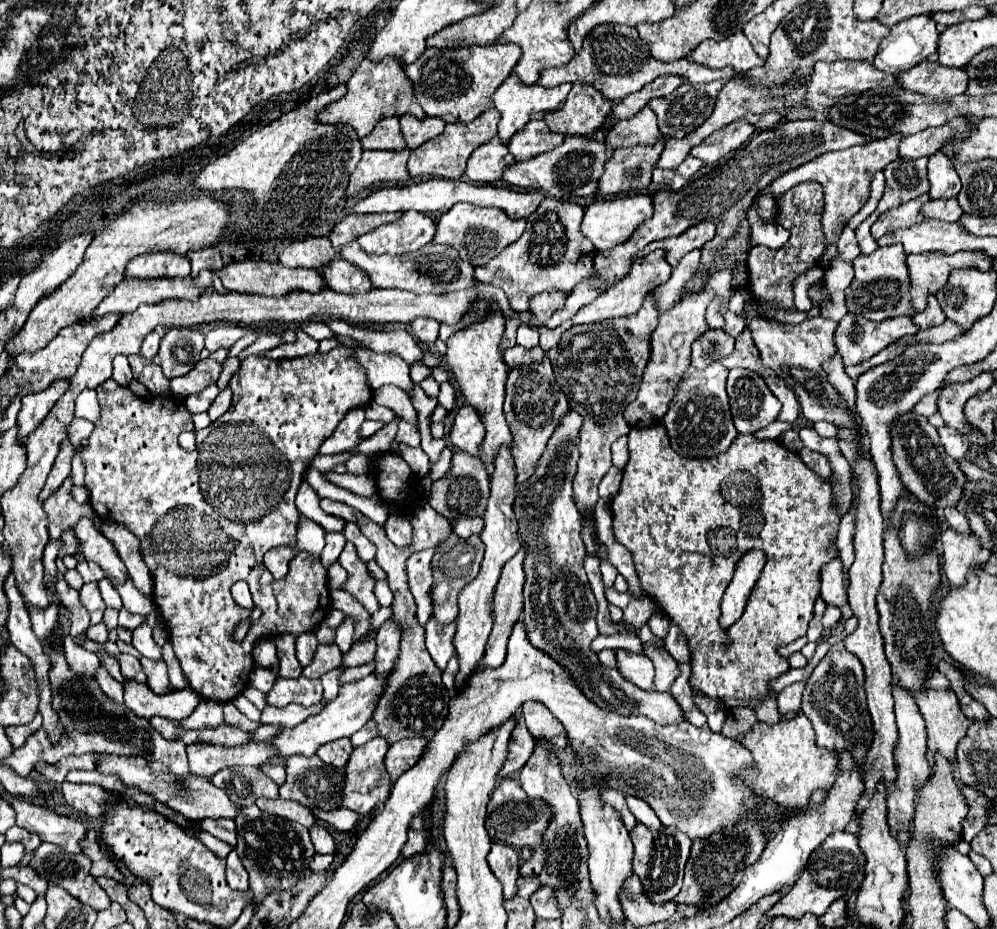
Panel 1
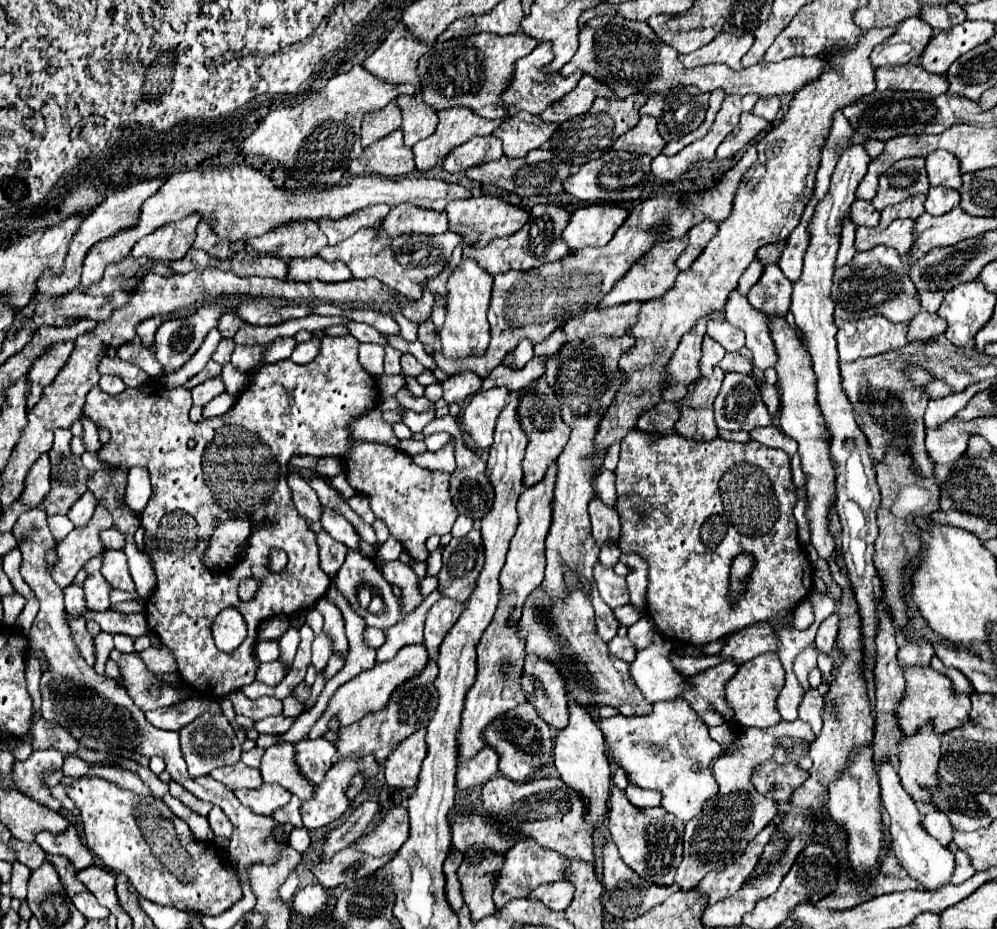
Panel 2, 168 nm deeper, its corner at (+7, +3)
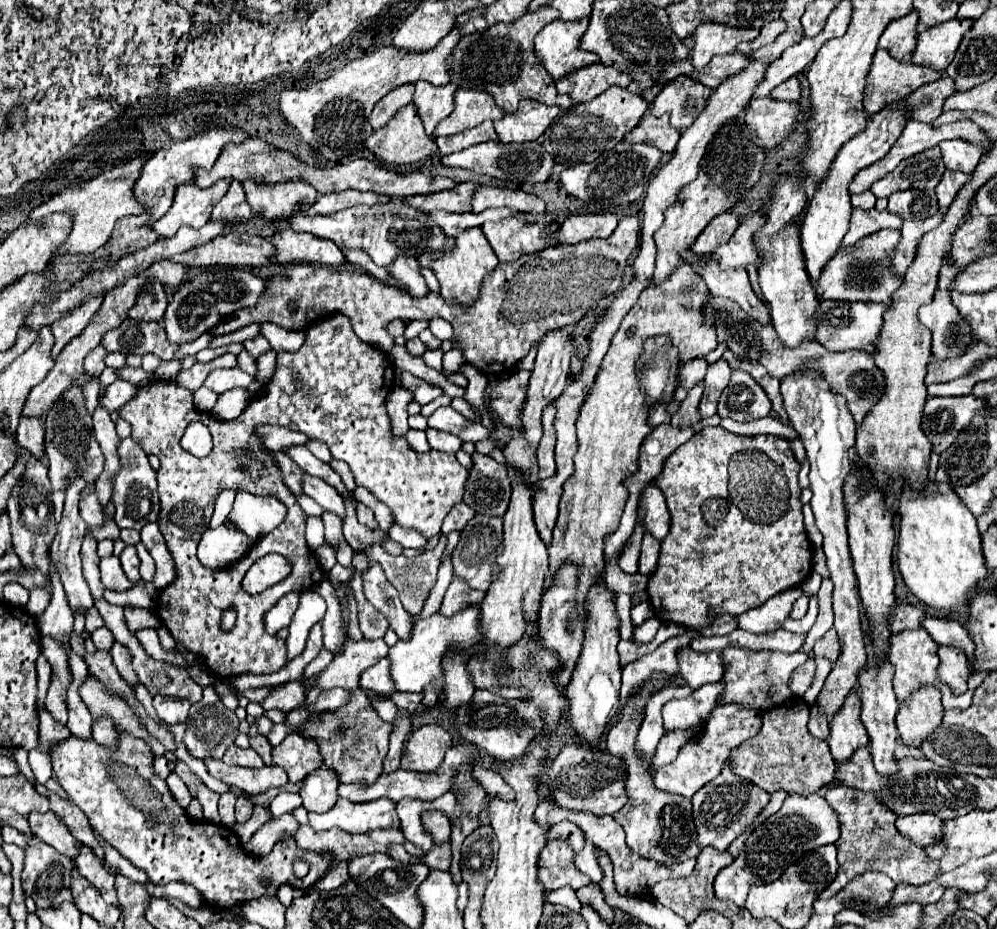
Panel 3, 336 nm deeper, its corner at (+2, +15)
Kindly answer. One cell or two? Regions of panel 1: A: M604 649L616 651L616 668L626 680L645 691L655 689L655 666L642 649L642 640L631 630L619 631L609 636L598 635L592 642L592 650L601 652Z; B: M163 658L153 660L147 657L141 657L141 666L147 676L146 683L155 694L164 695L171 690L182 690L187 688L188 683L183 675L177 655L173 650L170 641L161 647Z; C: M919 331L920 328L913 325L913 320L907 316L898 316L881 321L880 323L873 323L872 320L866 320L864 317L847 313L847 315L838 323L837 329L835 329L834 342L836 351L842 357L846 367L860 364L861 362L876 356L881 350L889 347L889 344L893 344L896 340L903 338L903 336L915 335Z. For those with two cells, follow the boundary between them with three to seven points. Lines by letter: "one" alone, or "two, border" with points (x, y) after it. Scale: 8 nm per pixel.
A: two, border (615, 650), (621, 648), (632, 652), (642, 652)
B: two, border (162, 658), (167, 669), (167, 679), (170, 687)
C: one

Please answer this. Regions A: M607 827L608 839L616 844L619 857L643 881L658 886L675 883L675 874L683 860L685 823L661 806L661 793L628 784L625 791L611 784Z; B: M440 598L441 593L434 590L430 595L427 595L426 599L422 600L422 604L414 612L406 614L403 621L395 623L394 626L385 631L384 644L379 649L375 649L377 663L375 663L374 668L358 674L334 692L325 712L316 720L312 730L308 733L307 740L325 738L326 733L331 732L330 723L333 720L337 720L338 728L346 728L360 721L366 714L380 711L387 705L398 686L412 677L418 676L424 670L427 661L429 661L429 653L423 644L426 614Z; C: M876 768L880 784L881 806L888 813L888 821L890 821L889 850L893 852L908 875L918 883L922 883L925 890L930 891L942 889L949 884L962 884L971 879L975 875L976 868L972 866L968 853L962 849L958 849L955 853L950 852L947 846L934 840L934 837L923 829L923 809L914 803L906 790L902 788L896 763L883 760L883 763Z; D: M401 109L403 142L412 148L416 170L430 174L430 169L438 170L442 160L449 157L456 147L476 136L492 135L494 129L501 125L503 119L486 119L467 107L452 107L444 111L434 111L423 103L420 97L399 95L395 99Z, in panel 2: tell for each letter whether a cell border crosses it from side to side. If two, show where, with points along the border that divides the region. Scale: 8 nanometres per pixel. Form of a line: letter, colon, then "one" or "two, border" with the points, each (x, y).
A: two, border (625, 791), (624, 794), (629, 802), (637, 808), (660, 806)
B: two, border (422, 643), (406, 644), (388, 660), (377, 662)
C: two, border (955, 853), (955, 866), (950, 877), (951, 883)
D: two, border (437, 112), (438, 120), (435, 129), (428, 136), (416, 141), (410, 147)

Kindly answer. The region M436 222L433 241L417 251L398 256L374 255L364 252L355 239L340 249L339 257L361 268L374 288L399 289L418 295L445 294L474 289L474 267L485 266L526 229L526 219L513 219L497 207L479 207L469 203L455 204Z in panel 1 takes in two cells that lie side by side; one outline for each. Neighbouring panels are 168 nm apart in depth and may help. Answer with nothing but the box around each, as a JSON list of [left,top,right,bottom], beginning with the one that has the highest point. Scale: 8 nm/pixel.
[[434,203,526,267],[339,239,474,294]]

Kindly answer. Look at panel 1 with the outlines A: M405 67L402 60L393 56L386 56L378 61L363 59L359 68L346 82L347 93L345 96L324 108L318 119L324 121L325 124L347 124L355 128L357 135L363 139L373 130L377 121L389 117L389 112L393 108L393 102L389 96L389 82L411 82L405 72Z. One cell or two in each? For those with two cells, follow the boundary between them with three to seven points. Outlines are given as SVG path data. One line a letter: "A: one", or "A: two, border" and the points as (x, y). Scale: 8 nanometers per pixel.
A: one

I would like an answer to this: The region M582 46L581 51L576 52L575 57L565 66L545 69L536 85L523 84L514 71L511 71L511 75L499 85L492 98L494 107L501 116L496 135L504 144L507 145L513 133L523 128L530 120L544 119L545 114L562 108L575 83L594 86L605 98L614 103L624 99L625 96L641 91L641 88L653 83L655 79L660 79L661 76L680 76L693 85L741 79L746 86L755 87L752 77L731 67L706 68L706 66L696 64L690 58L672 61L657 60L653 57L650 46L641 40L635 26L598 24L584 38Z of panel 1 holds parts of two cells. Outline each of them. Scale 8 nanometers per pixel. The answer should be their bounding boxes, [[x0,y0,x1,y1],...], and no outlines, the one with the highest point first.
[[536,24,755,103],[492,71,571,145]]

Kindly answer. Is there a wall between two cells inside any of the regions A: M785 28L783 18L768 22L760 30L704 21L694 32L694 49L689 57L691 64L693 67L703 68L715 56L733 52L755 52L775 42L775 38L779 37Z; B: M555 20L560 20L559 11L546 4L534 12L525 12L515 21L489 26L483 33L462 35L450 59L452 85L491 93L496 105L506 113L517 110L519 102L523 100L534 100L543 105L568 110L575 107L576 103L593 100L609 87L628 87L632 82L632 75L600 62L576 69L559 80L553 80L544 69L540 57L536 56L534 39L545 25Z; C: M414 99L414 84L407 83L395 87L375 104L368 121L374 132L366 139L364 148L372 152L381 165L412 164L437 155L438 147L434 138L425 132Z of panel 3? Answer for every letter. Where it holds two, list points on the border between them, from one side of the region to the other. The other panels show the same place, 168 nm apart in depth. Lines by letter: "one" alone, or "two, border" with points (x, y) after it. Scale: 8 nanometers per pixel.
A: two, border (760, 30), (758, 35), (752, 40), (741, 41), (736, 46), (736, 51)
B: two, border (554, 80), (556, 90), (559, 93), (566, 93), (575, 103)
C: two, border (412, 102), (405, 104), (382, 127), (374, 131)

